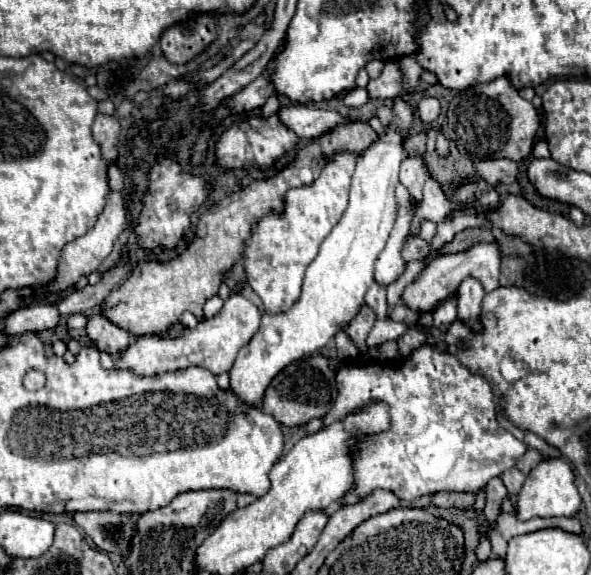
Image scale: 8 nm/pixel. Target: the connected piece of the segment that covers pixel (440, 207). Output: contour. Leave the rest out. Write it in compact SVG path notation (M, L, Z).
M429 176L425 181L422 202L420 202L420 208L414 214L408 236L418 236L420 234L420 224L424 220L432 220L432 222L438 224L444 218L448 218L450 212L452 212L452 206L450 206L448 196L444 194L440 182L436 178Z

